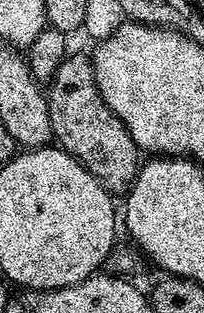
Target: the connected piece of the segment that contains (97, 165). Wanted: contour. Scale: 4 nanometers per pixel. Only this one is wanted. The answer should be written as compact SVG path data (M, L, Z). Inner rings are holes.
M65 55L58 66L46 95L50 110L50 126L55 143L76 157L80 165L110 194L127 193L136 181L142 163L141 149L130 138L126 126L106 106L96 85L92 61L87 55Z

